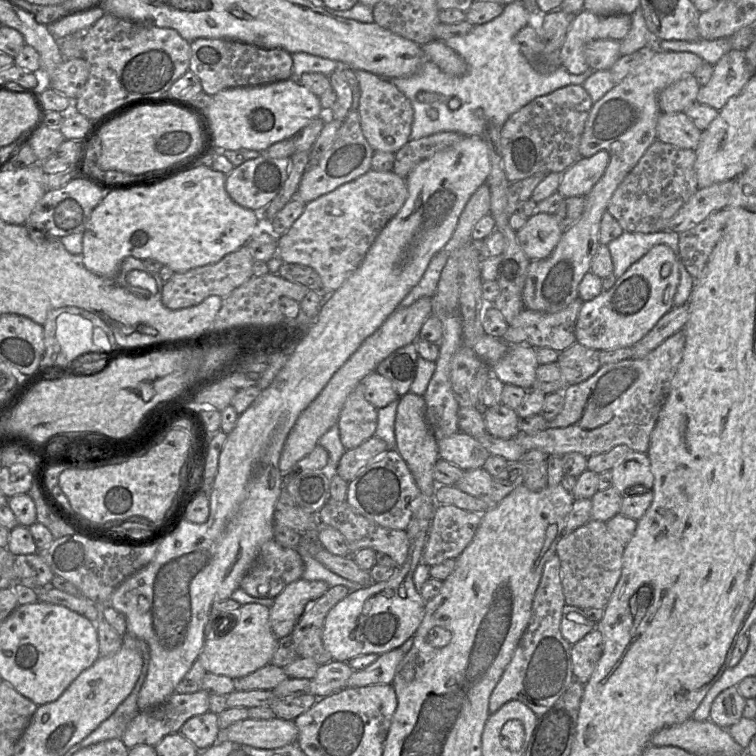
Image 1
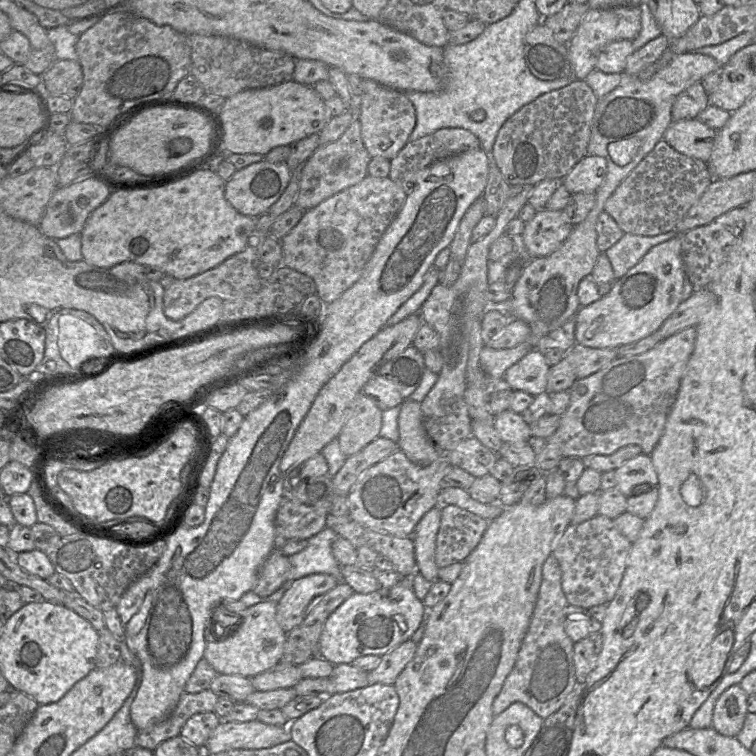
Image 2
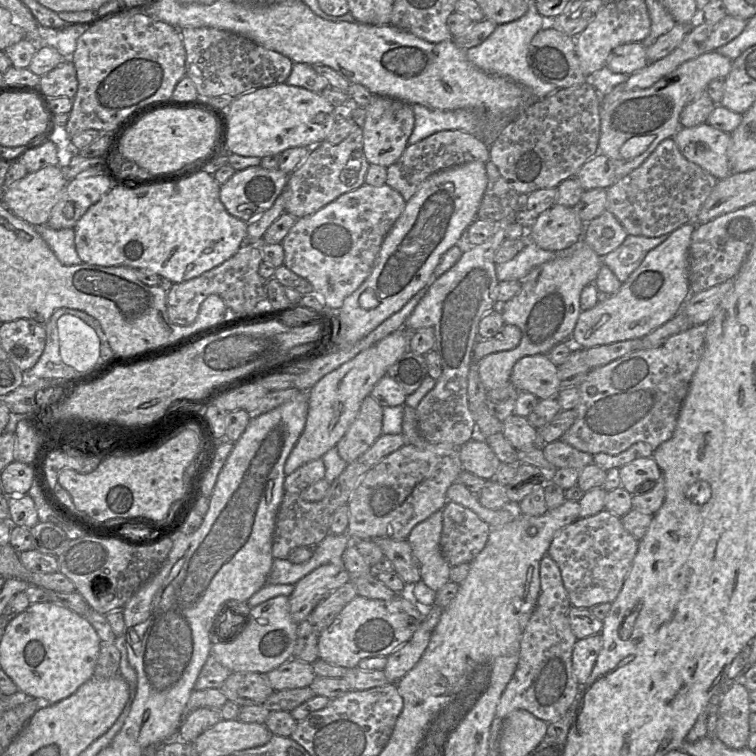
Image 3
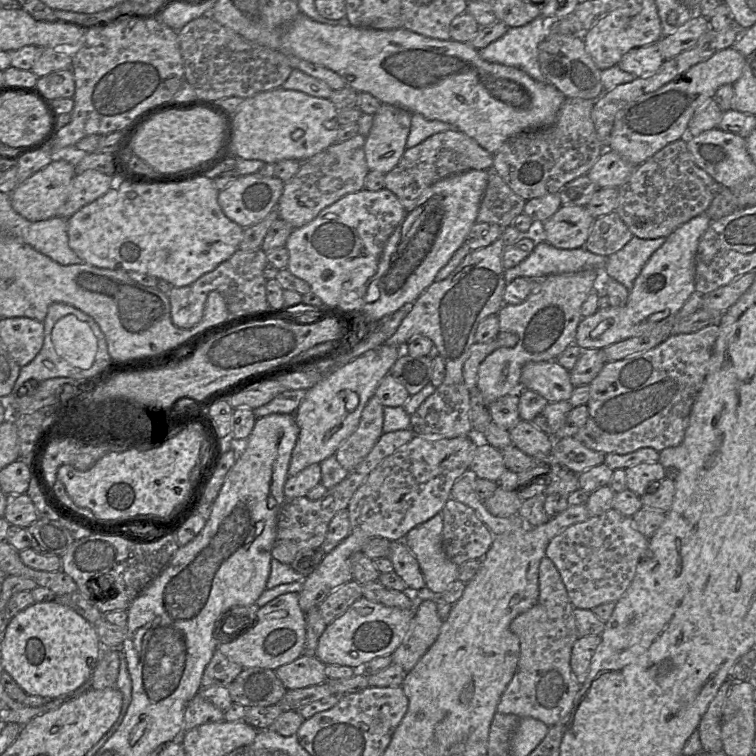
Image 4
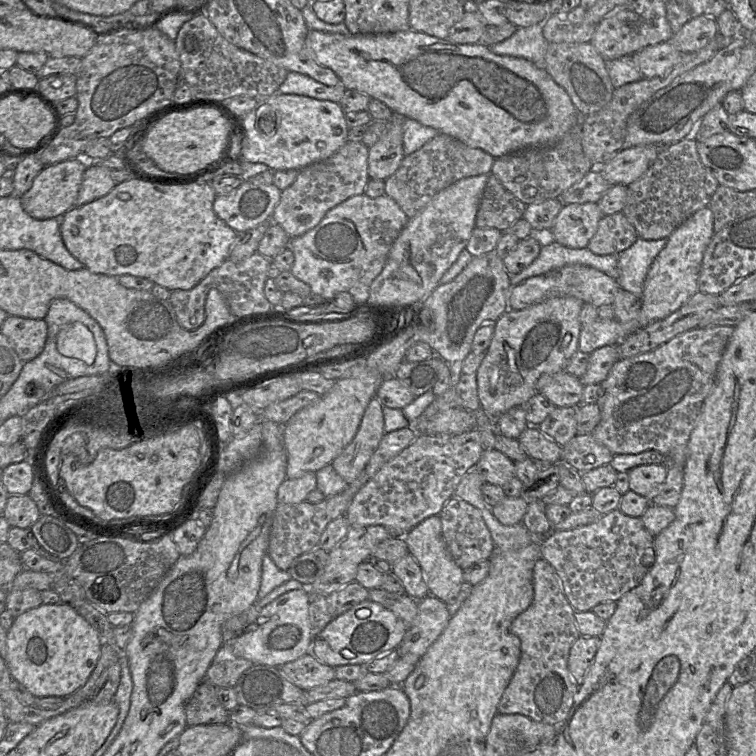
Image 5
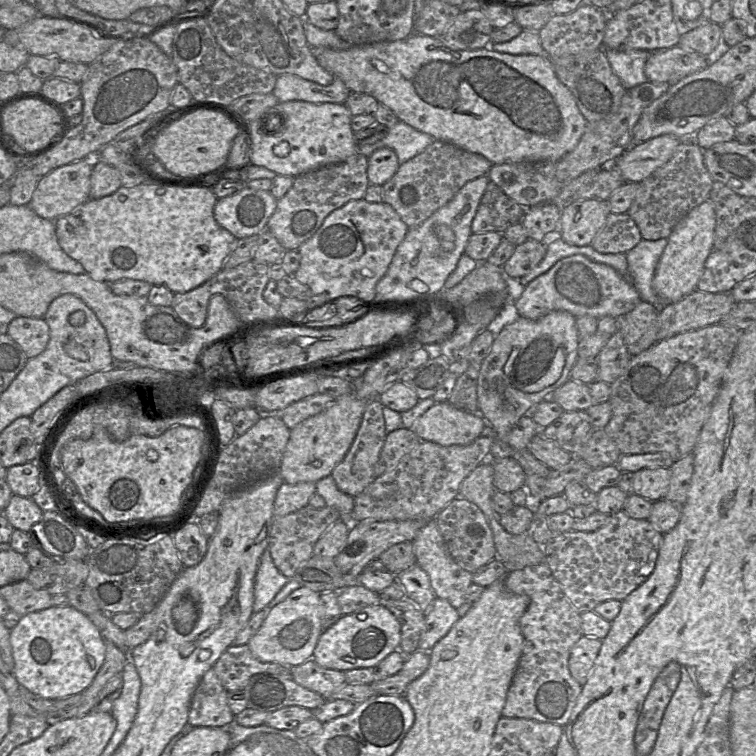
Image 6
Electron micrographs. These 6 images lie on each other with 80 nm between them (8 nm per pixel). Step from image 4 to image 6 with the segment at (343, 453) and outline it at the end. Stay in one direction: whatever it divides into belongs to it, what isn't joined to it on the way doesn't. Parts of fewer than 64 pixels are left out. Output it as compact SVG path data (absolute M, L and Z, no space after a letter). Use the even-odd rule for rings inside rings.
M379 399L367 402L356 436L344 459L332 470L331 476L338 489L355 498L361 494L376 478L375 465L386 438L383 406Z

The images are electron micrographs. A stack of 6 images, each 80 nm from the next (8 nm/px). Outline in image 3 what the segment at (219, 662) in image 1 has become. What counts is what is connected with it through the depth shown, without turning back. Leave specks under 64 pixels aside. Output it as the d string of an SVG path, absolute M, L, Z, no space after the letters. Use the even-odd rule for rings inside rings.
M281 595L252 607L245 624L233 638L217 639L213 634L211 655L232 673L272 671L293 657L297 640L297 623L289 613L289 599Z

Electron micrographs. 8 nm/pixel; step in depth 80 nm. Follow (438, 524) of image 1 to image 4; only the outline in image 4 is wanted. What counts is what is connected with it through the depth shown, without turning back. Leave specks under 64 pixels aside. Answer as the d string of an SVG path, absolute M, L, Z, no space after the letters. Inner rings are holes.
M450 498L441 513L443 518L442 543L448 558L457 566L469 560L481 560L490 549L494 535L478 518L475 510Z

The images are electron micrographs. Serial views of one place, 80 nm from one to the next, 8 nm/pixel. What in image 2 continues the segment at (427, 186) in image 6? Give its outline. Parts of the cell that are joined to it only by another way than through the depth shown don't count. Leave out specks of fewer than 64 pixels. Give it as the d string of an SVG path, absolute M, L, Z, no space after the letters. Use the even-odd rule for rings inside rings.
M442 128L415 141L408 141L390 164L388 177L408 195L416 184L417 175L433 163L457 154L481 148L480 140L463 128Z

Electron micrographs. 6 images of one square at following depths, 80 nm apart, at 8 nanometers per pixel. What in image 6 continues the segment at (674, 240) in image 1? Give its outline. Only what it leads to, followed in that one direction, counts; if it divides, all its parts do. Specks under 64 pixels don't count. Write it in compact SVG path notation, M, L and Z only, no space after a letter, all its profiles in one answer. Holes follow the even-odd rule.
M667 238L658 240L643 239L626 253L628 269L632 276L632 285L638 291L641 300L649 302L658 311L665 303L653 288L653 278L660 257L668 244Z

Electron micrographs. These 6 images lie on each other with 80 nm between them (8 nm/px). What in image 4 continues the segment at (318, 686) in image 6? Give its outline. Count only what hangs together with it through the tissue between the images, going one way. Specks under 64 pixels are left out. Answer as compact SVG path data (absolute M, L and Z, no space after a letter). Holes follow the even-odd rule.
M301 655L275 670L287 690L322 684L327 680L326 665L316 656Z

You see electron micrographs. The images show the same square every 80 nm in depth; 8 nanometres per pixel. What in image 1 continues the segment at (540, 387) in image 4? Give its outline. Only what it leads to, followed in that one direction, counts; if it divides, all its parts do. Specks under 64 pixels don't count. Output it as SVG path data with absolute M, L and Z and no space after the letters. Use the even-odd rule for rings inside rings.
M512 344L506 355L490 370L504 384L532 390L538 366L535 348L525 344Z

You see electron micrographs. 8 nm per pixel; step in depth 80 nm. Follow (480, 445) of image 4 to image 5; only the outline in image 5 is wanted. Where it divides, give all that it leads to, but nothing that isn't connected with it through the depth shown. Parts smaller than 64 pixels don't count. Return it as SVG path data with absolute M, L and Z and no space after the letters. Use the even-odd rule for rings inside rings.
M497 449L484 450L476 467L485 482L503 487L515 476L514 462Z

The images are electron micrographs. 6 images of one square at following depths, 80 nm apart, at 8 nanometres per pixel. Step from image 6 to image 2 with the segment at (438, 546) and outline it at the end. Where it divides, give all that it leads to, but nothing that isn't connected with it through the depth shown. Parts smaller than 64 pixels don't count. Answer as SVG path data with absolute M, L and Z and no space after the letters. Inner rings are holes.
M436 506L417 523L411 537L414 542L417 571L429 582L438 580L439 568L435 561L435 548L440 519L440 506Z

